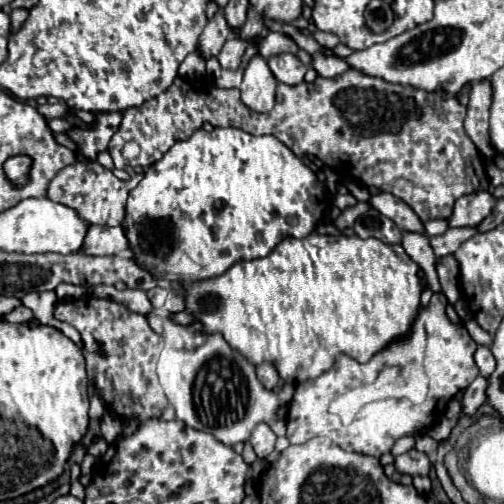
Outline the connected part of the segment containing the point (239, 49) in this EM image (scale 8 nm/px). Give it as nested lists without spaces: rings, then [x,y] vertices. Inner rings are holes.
[[[230,35],[230,37],[228,37],[228,41],[224,43],[224,47],[222,47],[220,55],[218,55],[218,61],[220,61],[222,69],[236,71],[236,69],[240,67],[240,63],[242,63],[242,55],[244,55],[246,47],[248,47],[248,41],[244,41],[244,39],[240,39],[240,37]]]

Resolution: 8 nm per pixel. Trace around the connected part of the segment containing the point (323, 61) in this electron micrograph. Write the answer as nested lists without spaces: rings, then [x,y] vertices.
[[[320,53],[314,55],[312,67],[318,71],[320,77],[334,77],[334,75],[340,75],[340,73],[344,73],[344,71],[350,69],[340,57],[336,57],[336,55],[324,57],[324,55],[320,55]]]

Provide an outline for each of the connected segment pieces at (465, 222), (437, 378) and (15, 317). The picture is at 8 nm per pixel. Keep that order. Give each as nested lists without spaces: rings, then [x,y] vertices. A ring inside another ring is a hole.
[[[488,191],[472,193],[468,197],[468,203],[466,203],[466,195],[456,199],[454,211],[448,217],[448,227],[476,227],[482,219],[490,215],[490,211],[494,209],[494,203],[496,199]]]
[[[432,293],[428,307],[420,307],[410,331],[402,335],[402,339],[398,337],[388,347],[378,351],[366,365],[358,365],[356,361],[352,361],[350,355],[338,353],[328,373],[318,375],[318,379],[292,383],[295,388],[294,397],[290,401],[286,417],[288,441],[306,443],[312,437],[324,435],[330,437],[344,451],[356,451],[380,457],[394,447],[396,439],[404,435],[416,435],[426,427],[430,427],[438,417],[442,417],[448,401],[478,377],[478,367],[474,363],[474,351],[478,345],[472,341],[464,325],[452,323],[448,319],[446,305],[448,305],[446,295]]]
[[[20,305],[10,315],[4,315],[4,319],[10,321],[10,323],[30,323],[34,319],[34,315],[32,315],[32,311],[28,307]]]

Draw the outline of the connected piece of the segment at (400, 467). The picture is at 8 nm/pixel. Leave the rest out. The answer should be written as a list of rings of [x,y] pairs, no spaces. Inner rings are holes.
[[[410,449],[404,455],[398,455],[394,461],[394,467],[402,475],[428,475],[430,473],[430,459],[426,453],[420,453],[416,449]]]

